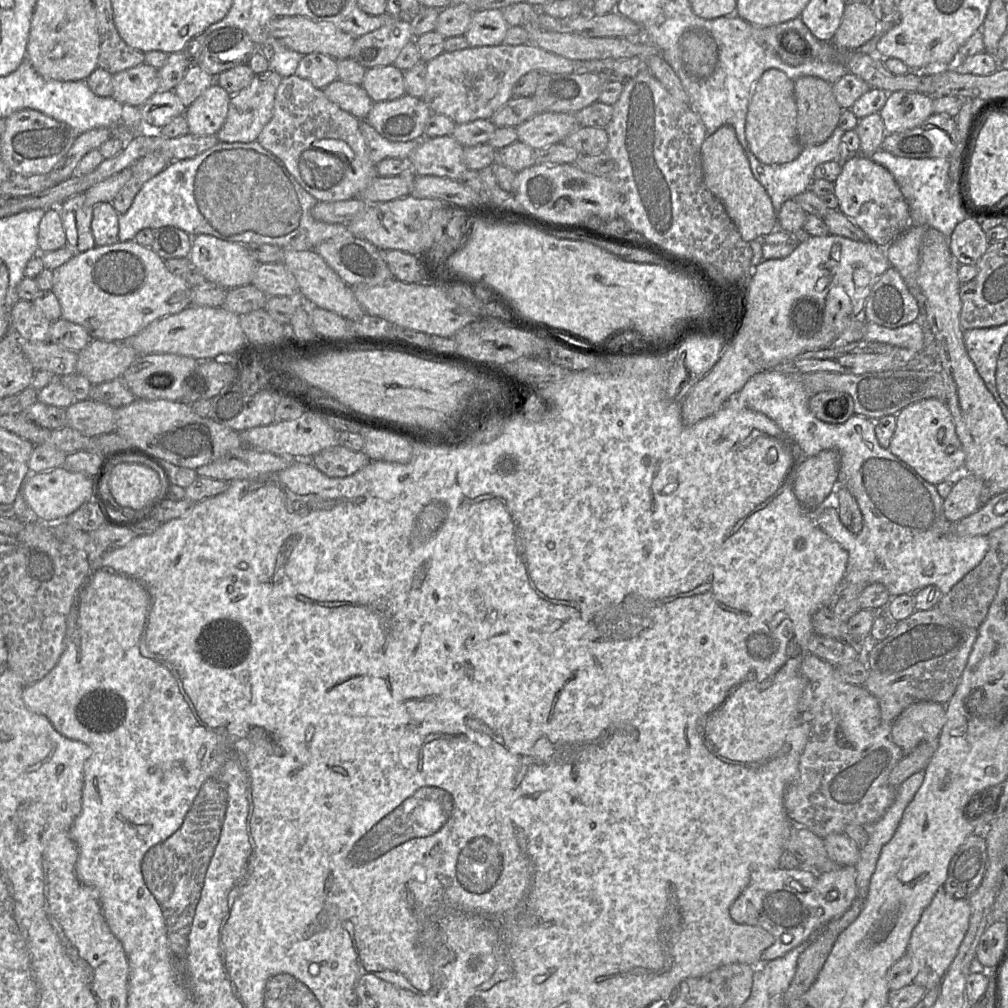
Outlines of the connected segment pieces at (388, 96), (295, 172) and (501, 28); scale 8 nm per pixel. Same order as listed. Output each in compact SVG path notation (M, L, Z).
M395 65L367 69L361 86L373 102L395 100L406 94L404 72Z
M295 74L283 78L279 84L272 118L262 129L257 141L277 156L297 182L318 202L337 202L359 197L378 176L359 126L360 120L331 102L323 89L315 88L310 81Z
M482 10L474 12L464 36L470 47L498 46L503 44L508 28L502 10Z

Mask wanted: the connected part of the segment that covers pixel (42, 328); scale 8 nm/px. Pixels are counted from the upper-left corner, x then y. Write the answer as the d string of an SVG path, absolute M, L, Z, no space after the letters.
M19 300L11 310L11 330L20 339L48 342L51 324L31 301Z

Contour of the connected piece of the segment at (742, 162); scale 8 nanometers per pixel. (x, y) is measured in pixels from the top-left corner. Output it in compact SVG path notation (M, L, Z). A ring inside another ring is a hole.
M722 125L716 132L706 136L701 145L701 166L705 186L723 204L744 241L762 239L778 227L771 198L754 178L733 126Z

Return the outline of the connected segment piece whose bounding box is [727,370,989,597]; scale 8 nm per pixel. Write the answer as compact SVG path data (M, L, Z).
M777 370L759 372L752 376L727 404L745 407L769 417L801 448L805 458L815 456L823 450L838 452L840 467L837 482L846 487L857 501L863 516L863 527L858 533L849 531L840 521L835 507L825 508L813 518L831 539L848 552L843 584L881 583L891 597L901 594L914 595L929 585L937 586L942 594L948 593L981 563L989 550L987 536L961 537L955 534L955 523L945 517L944 499L939 495L936 485L927 482L914 468L879 444L875 435L875 421L856 414L843 424L830 424L816 418L808 406L811 395L802 381L803 374Z

